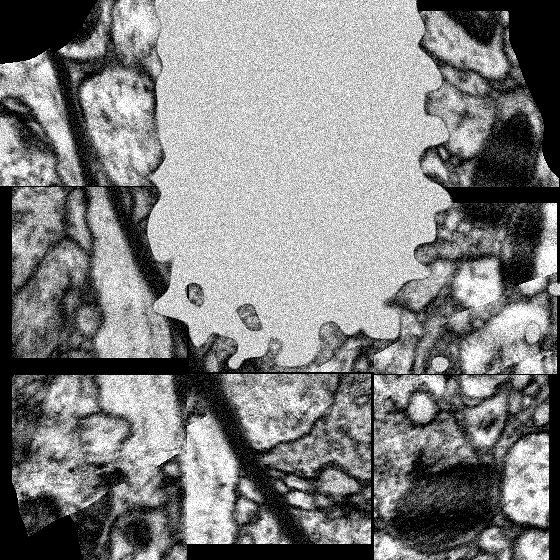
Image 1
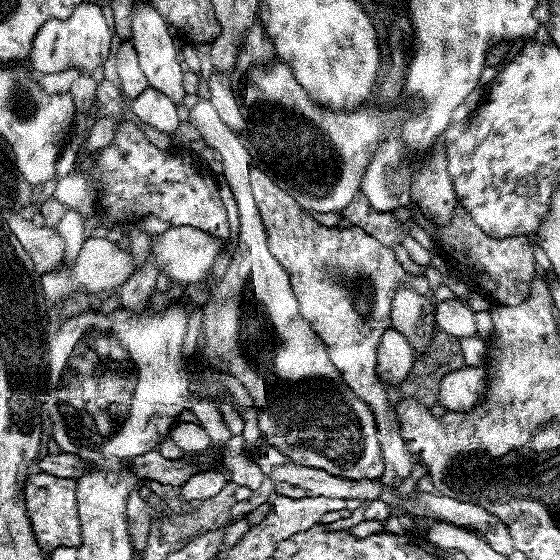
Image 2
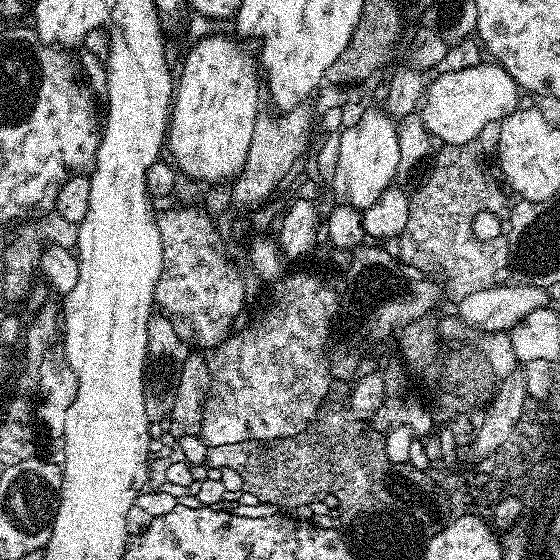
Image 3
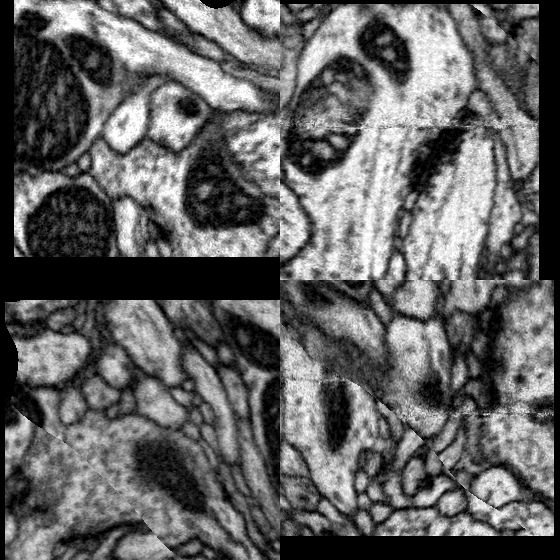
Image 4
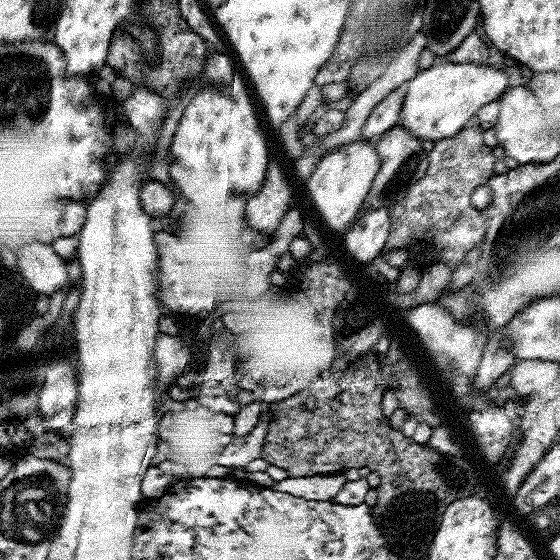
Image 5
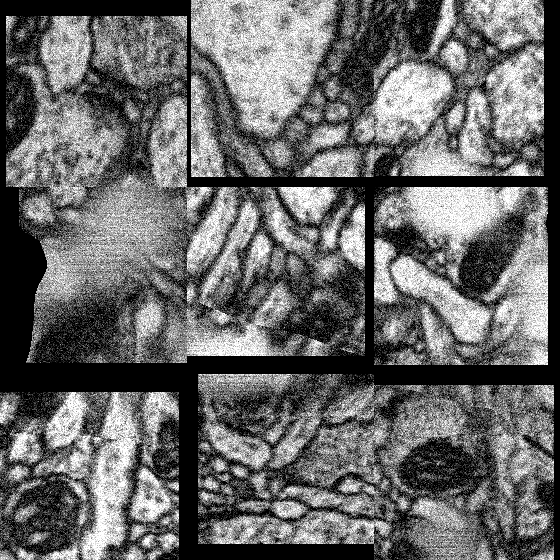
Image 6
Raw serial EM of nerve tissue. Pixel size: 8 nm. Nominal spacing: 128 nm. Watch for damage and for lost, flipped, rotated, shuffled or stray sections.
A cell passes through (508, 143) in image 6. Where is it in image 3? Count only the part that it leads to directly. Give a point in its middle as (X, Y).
(553, 111)

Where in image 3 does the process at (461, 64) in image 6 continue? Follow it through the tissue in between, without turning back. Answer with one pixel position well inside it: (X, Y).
(466, 55)

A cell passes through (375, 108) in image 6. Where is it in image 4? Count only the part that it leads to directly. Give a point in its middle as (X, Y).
(48, 359)

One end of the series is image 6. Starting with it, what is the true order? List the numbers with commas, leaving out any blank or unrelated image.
6, 5, 3, 1, 2, 4

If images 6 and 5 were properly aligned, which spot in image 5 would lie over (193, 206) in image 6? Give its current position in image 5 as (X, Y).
(244, 211)

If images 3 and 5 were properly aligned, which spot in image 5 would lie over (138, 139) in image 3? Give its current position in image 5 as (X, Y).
(143, 151)

